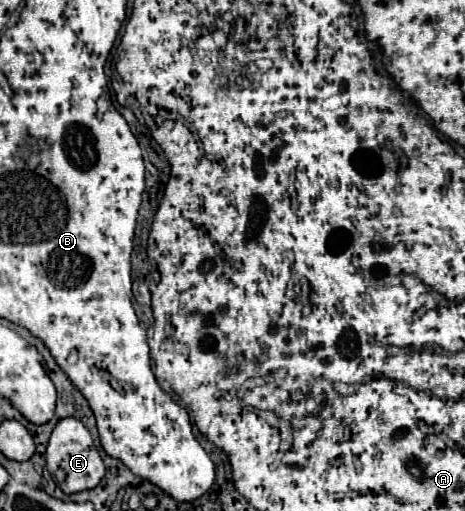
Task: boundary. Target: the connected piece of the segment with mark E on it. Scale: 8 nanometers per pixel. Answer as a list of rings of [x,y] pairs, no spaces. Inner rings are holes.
[[[78,418],[58,420],[58,424],[52,430],[48,448],[46,448],[46,466],[48,466],[48,472],[52,474],[54,482],[60,486],[60,490],[64,494],[74,494],[74,492],[82,492],[82,490],[90,490],[90,488],[98,486],[106,472],[100,452],[94,446],[92,434]]]

